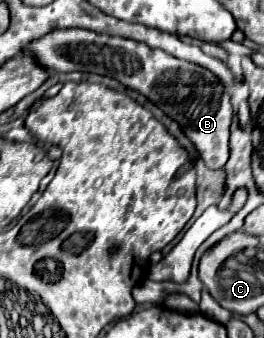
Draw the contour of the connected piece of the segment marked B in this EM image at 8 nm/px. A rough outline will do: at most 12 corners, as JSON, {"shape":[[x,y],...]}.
{"shape":[[50,32],[52,70],[94,72],[182,126],[208,168],[230,154],[230,94],[206,68],[128,38]]}

